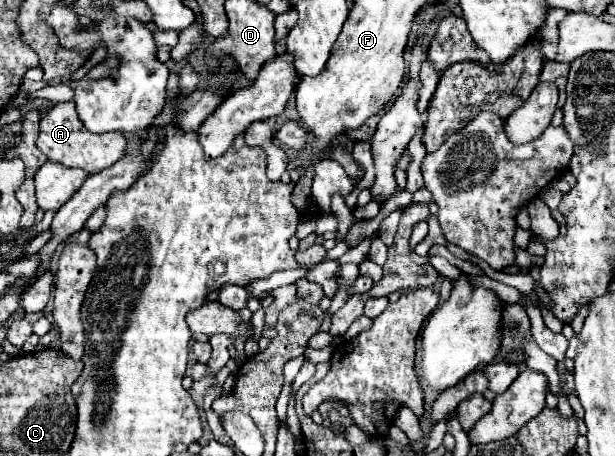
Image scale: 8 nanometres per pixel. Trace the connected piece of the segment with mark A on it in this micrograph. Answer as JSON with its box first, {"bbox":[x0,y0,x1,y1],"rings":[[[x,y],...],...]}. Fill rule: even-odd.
{"bbox":[36,102,126,174],"rings":[[[60,102],[56,104],[42,120],[40,120],[40,136],[36,146],[48,156],[50,162],[58,162],[64,164],[68,168],[82,168],[88,174],[94,174],[98,170],[110,168],[114,162],[118,162],[118,158],[122,158],[126,154],[126,138],[120,132],[106,132],[106,134],[92,134],[88,132],[76,110],[74,110],[74,102]]]}

